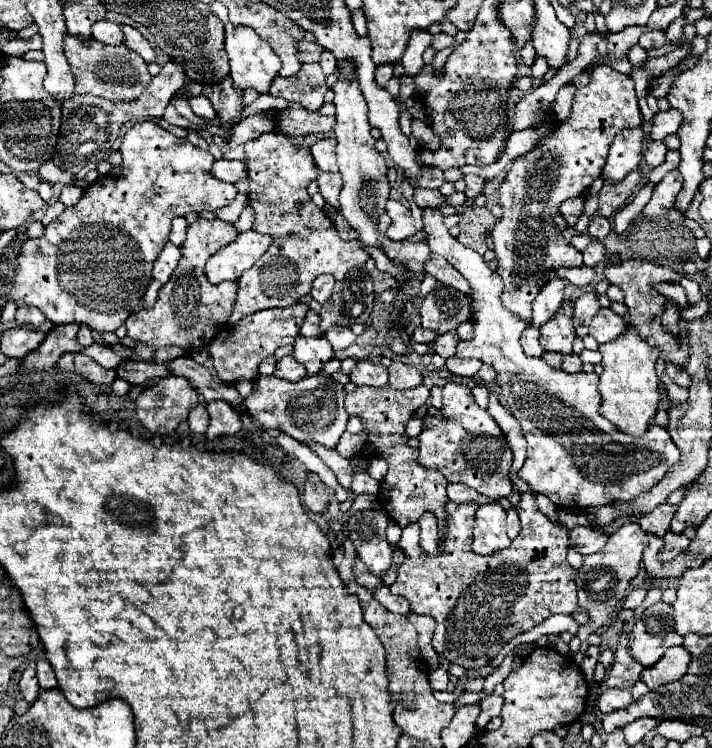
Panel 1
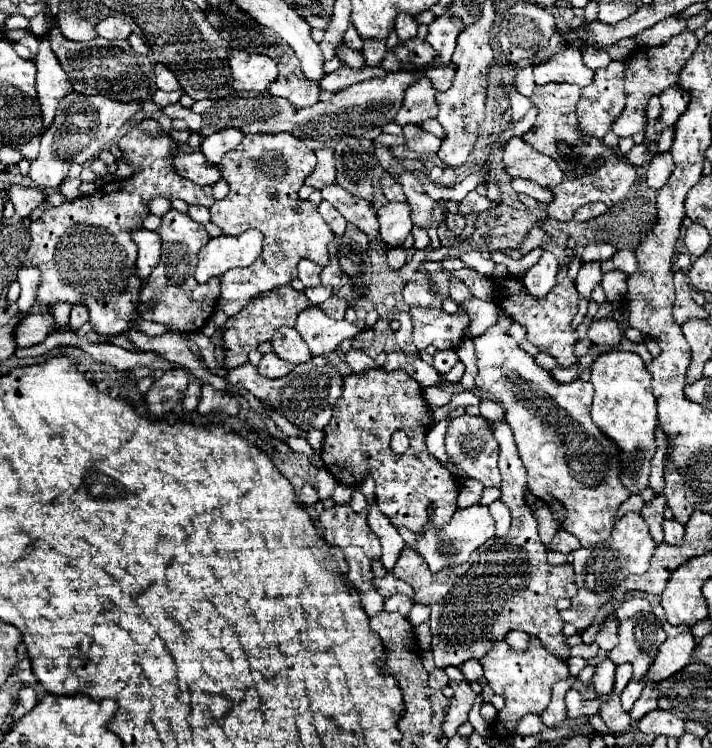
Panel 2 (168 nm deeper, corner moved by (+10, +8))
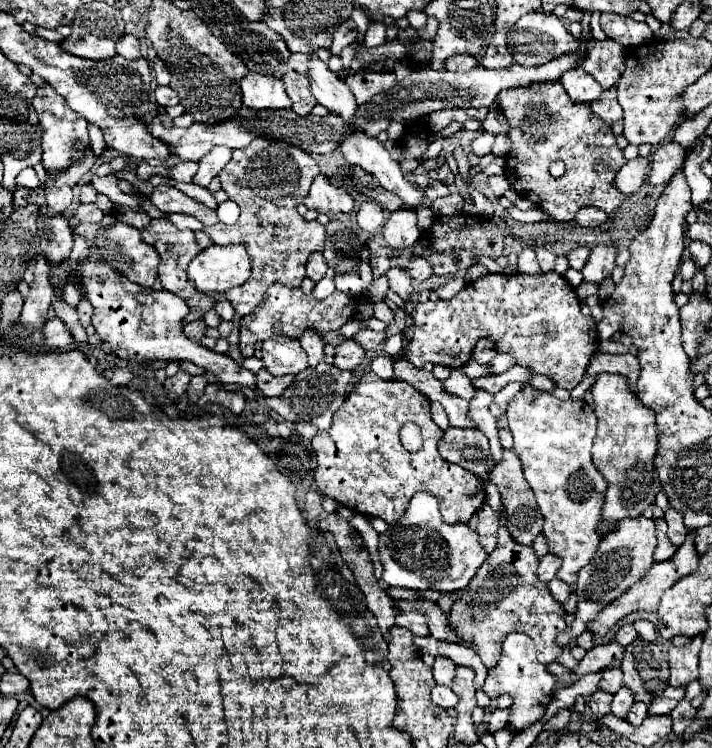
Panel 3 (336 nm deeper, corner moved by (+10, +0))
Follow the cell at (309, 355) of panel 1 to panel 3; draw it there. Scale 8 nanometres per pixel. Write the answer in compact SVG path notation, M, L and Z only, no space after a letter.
M278 335L262 343L262 361L272 375L298 375L308 367L308 357L298 339Z

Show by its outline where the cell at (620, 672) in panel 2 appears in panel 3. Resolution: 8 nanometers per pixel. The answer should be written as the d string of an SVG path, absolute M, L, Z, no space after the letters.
M622 685L618 693L614 693L614 701L612 701L612 713L618 717L618 719L626 719L630 707L632 707L632 701L634 701L634 695L632 691L628 691L628 685Z

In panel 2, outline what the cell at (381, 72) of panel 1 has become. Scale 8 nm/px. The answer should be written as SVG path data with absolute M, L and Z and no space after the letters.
M368 39L368 43L364 43L364 59L366 59L368 67L380 65L384 53L386 53L386 41Z

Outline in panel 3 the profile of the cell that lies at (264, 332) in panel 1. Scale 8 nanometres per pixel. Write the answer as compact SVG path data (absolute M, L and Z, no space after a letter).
M276 283L276 285L267 289L262 303L250 315L242 317L242 323L240 323L240 353L242 353L242 357L252 357L254 345L258 341L272 337L272 333L282 333L282 335L298 339L300 333L308 327L314 327L322 333L340 329L350 317L354 317L356 307L358 307L358 299L350 297L348 293L334 291L330 297L316 301L312 295L304 295L300 291L300 287L292 289L292 287L284 287L284 285Z

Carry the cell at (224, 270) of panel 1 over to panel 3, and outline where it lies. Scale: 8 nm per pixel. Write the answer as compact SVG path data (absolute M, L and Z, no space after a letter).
M212 245L196 255L188 265L188 277L202 293L224 293L248 279L252 271L252 259L248 249L238 245Z

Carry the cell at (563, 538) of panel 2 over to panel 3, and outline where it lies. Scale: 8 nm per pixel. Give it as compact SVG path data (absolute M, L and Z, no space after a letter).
M546 553L542 559L540 559L540 565L538 565L538 577L540 577L540 581L550 581L550 579L554 579L556 577L556 571L558 571L558 567L560 567L560 557L558 555L554 555L554 553Z

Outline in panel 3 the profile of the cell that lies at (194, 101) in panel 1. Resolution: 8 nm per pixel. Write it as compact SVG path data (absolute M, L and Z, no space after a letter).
M154 59L154 69L156 69L156 83L158 85L168 85L170 83L170 73L168 73L168 69L164 67L164 63L160 61L160 59Z

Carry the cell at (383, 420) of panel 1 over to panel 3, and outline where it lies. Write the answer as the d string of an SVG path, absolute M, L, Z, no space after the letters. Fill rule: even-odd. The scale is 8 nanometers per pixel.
M368 371L354 387L354 391L346 397L340 411L336 411L332 427L328 431L320 431L312 439L312 449L316 453L316 469L314 479L320 491L324 491L328 497L336 499L338 503L368 515L368 517L380 517L386 523L396 523L400 515L406 513L410 499L418 491L430 491L438 503L444 523L456 523L456 521L468 521L484 503L484 483L476 479L476 475L468 475L462 467L456 467L448 461L444 461L438 453L438 441L442 439L442 429L432 421L430 417L430 401L424 399L412 385L396 379L380 379L376 373ZM404 423L416 423L422 429L424 445L420 451L410 453L400 443L400 429Z

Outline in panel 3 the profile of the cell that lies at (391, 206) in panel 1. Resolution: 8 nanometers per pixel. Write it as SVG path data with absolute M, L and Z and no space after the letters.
M404 209L394 211L390 215L390 219L386 221L382 235L384 235L386 245L394 251L404 251L404 249L412 247L412 243L416 243L420 239L420 231L416 227L416 215L412 215L412 211L404 211Z

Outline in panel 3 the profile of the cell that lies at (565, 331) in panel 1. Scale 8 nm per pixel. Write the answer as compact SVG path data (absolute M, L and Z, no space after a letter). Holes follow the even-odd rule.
M550 271L548 275L484 275L472 283L468 283L454 299L448 301L426 301L416 303L414 311L414 337L408 345L406 359L414 367L424 367L426 363L444 365L450 369L458 369L470 361L472 349L480 337L490 337L496 343L498 351L512 353L518 361L518 365L530 367L534 373L552 377L554 383L562 389L574 389L582 377L584 367L588 365L588 359L598 351L598 335L596 335L596 323L592 317L582 315L580 301L574 295L574 289L570 283L556 271ZM516 291L524 291L520 301L516 303Z

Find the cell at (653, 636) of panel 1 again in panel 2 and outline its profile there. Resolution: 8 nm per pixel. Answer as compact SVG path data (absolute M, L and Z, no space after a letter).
M636 613L632 619L622 621L618 639L620 643L608 657L616 665L630 663L634 667L634 679L644 679L652 659L656 659L656 651L666 641L666 633L654 613Z

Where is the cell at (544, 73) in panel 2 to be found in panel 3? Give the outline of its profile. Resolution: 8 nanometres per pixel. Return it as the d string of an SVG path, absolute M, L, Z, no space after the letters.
M582 67L562 73L560 83L566 89L566 93L570 95L570 99L574 99L578 103L590 103L596 97L600 97L600 93L602 93L602 87Z

